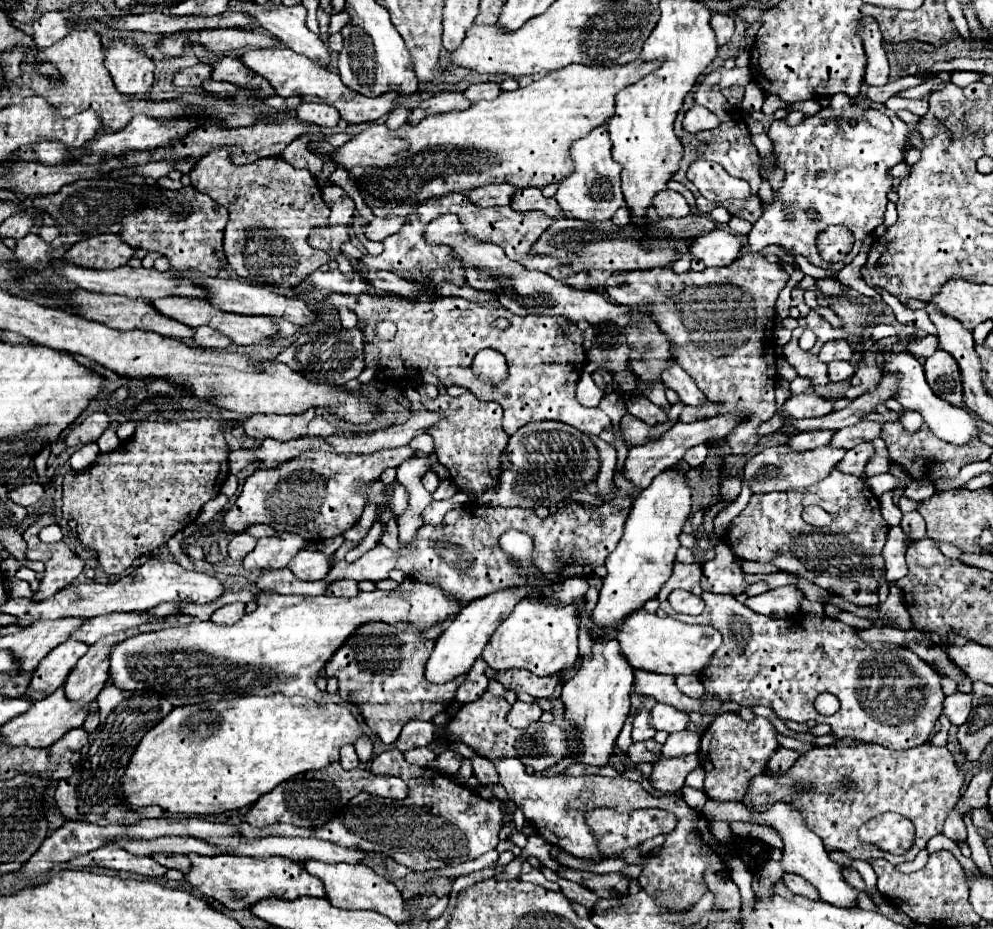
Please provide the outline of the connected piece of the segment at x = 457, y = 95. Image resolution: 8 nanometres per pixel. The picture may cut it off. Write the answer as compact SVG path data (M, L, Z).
M442 91L436 93L428 99L422 101L422 105L418 109L414 109L408 117L410 123L418 123L420 119L428 117L428 115L436 115L436 113L446 113L452 109L466 109L470 105L470 101L464 97L462 91Z

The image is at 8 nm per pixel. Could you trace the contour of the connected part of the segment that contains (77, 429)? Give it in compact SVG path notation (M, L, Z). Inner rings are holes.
M98 411L98 413L92 413L88 415L86 419L82 419L80 423L72 425L72 429L68 431L66 435L66 445L70 447L76 447L78 443L84 445L84 443L92 443L96 441L106 429L110 427L110 413L108 411Z

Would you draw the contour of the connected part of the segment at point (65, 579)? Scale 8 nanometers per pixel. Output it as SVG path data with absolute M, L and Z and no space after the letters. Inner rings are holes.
M40 515L38 519L34 519L34 523L30 523L26 527L26 531L22 535L28 543L26 557L40 559L46 565L44 579L40 583L39 590L33 595L33 599L36 601L50 599L52 595L56 595L60 589L70 585L84 567L84 561L78 555L74 555L64 541L42 543L38 539L38 531L52 521L54 519L46 519L44 515Z

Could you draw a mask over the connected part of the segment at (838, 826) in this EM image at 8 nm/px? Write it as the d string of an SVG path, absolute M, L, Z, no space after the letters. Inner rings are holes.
M842 739L836 745L814 747L812 751L800 755L790 771L782 777L770 777L768 773L760 775L758 779L754 779L754 783L750 783L750 791L746 793L744 803L748 809L766 811L770 803L776 803L778 799L790 799L790 803L800 807L800 811L806 815L808 827L824 841L824 847L828 851L840 849L850 857L864 861L882 857L898 865L904 861L912 861L918 851L926 847L930 837L942 833L946 811L950 811L950 807L960 801L962 783L964 775L956 767L954 757L946 747L920 745L894 751L874 743ZM842 777L848 777L852 781L852 787L848 791L842 791L842 787L838 785ZM886 811L908 817L916 827L914 845L904 855L890 855L874 845L860 843L858 839L860 825Z

